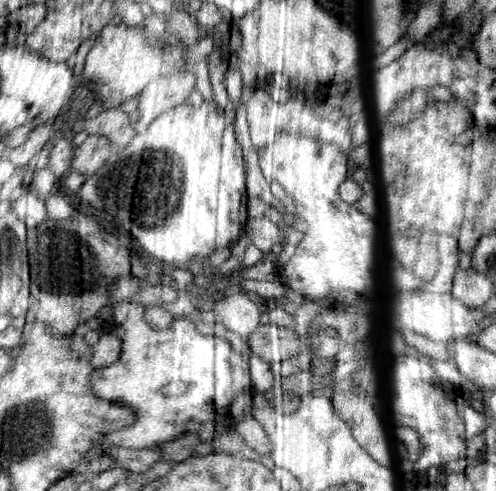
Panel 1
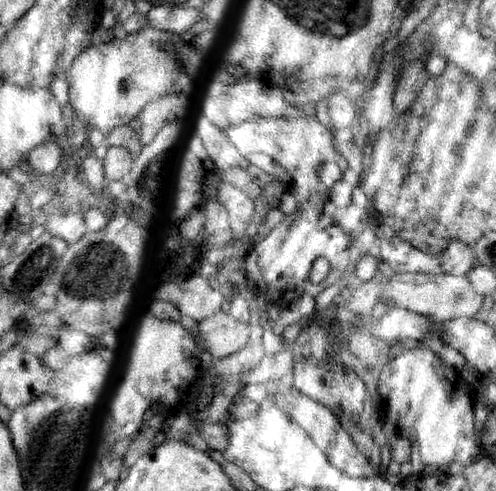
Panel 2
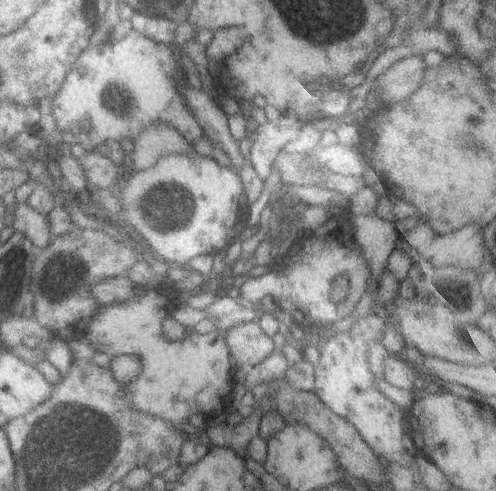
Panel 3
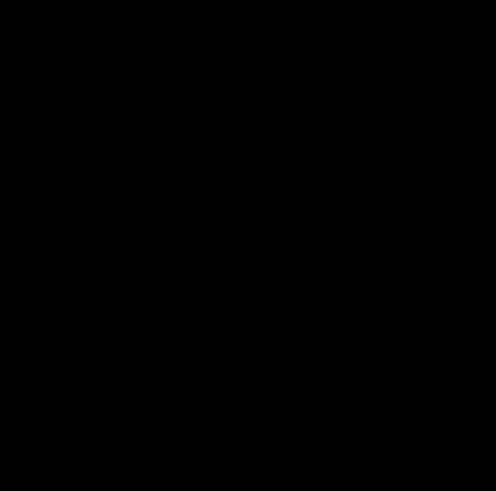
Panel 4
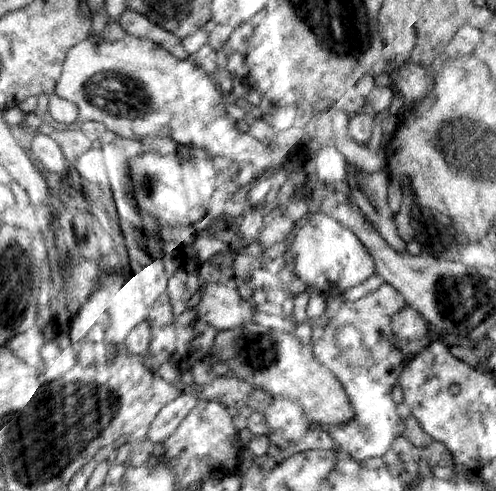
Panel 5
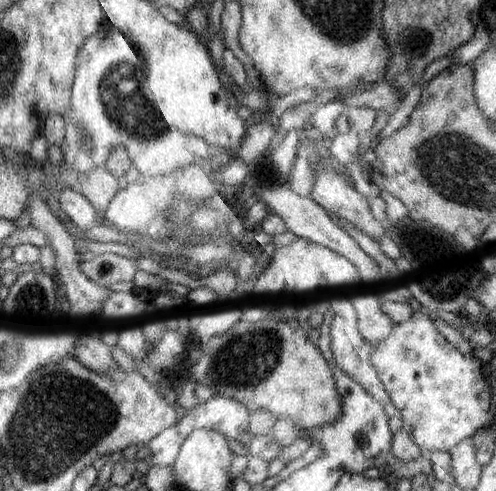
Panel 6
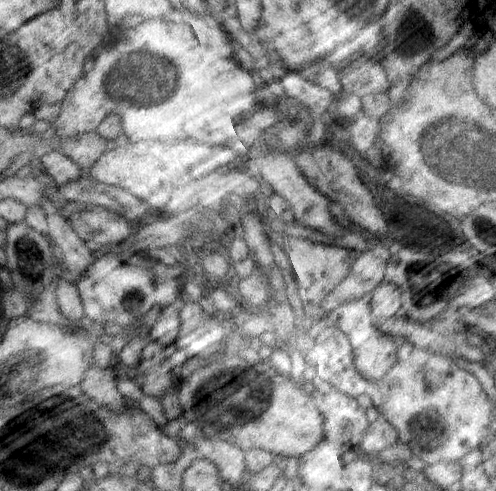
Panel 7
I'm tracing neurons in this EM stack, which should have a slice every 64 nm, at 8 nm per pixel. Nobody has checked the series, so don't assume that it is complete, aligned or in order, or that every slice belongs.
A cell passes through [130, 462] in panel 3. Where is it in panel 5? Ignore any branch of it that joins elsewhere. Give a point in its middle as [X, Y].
[61, 425]

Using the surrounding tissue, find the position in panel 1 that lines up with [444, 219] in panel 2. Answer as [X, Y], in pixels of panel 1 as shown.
[437, 223]

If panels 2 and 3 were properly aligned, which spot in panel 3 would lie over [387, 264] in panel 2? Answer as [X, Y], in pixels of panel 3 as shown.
[411, 296]

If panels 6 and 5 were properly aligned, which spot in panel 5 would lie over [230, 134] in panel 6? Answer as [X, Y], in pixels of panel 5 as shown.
[239, 147]

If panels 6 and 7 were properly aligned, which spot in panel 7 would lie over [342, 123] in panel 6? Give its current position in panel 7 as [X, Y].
[353, 111]

